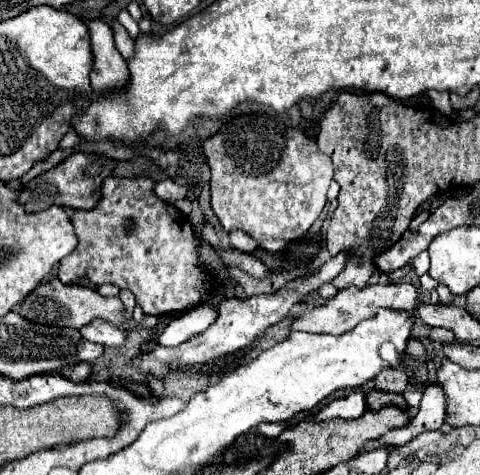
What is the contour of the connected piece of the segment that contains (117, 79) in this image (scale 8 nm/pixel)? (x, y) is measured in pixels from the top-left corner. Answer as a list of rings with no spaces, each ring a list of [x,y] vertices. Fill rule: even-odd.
[[[85,20],[85,24],[91,34],[93,50],[93,90],[115,88],[115,84],[123,84],[123,80],[127,80],[127,62],[115,48],[111,28],[103,20]]]

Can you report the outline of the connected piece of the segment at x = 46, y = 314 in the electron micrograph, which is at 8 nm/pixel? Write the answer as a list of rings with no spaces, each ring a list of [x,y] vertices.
[[[53,278],[45,284],[41,284],[39,290],[31,292],[21,304],[21,316],[35,324],[47,324],[47,326],[69,326],[69,328],[83,328],[85,324],[93,322],[95,318],[103,318],[111,324],[117,324],[123,320],[123,304],[119,298],[103,298],[95,290],[87,286],[75,286],[75,284],[61,284],[61,280]]]

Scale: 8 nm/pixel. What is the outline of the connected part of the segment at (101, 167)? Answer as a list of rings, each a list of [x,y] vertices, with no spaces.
[[[71,154],[67,160],[51,168],[49,172],[43,172],[41,176],[33,178],[25,188],[19,190],[19,204],[25,208],[25,212],[41,212],[49,206],[63,206],[73,210],[91,210],[99,200],[99,188],[103,178],[107,178],[113,172],[113,160],[99,156],[99,154]]]

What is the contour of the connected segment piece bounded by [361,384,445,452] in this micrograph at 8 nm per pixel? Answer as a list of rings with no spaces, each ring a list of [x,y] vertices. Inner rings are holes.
[[[429,384],[419,404],[419,412],[411,420],[411,424],[407,424],[405,428],[391,430],[387,436],[383,436],[383,440],[365,444],[361,452],[367,452],[377,446],[403,446],[427,430],[439,430],[443,422],[445,422],[445,392],[439,384]]]

